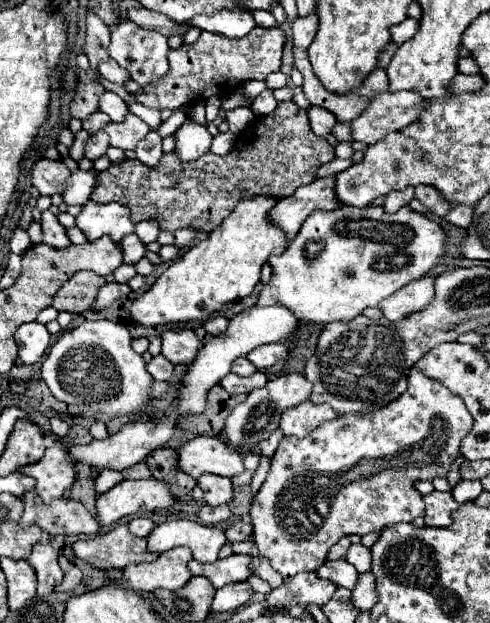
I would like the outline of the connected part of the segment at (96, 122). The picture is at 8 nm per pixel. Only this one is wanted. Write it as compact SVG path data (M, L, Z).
M97 110L97 112L93 112L91 116L87 116L83 120L83 130L87 130L87 132L99 132L103 128L103 124L107 124L107 122L111 122L109 116Z

